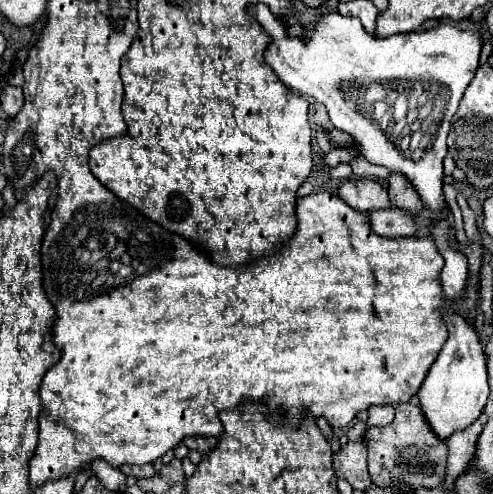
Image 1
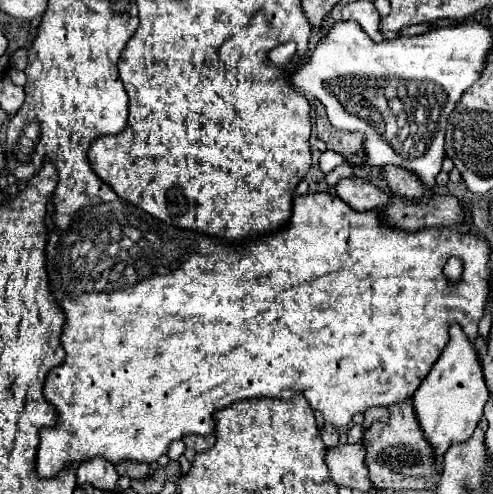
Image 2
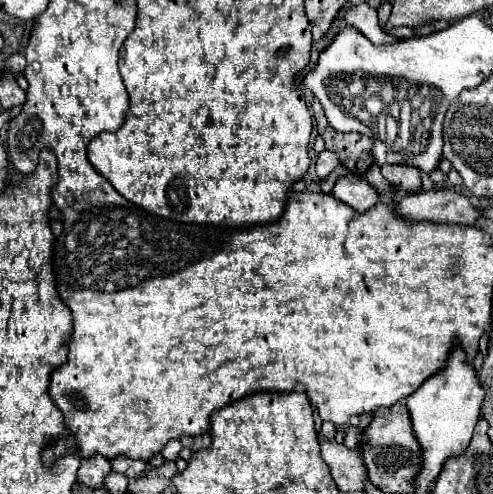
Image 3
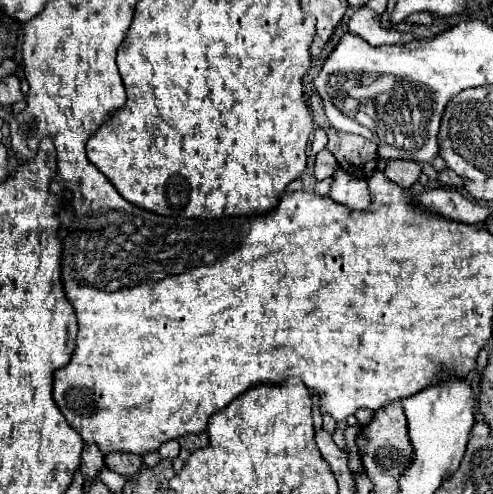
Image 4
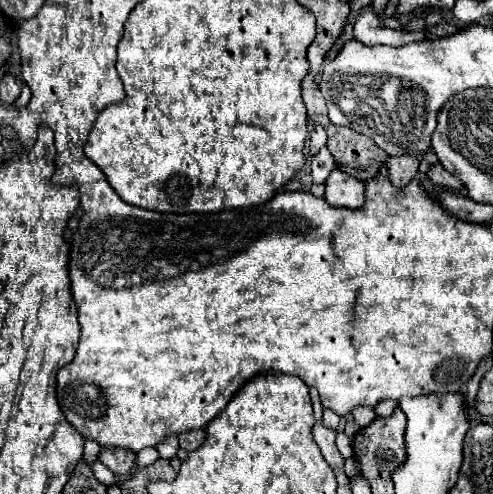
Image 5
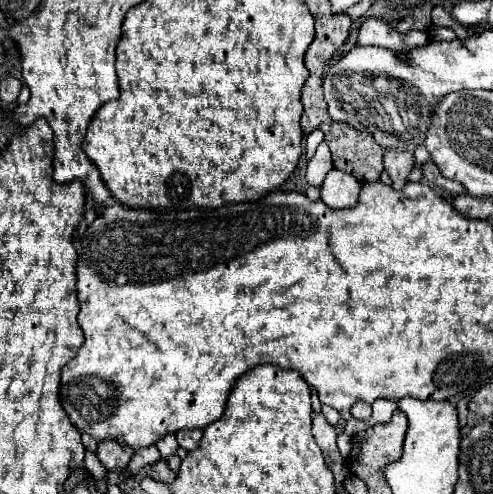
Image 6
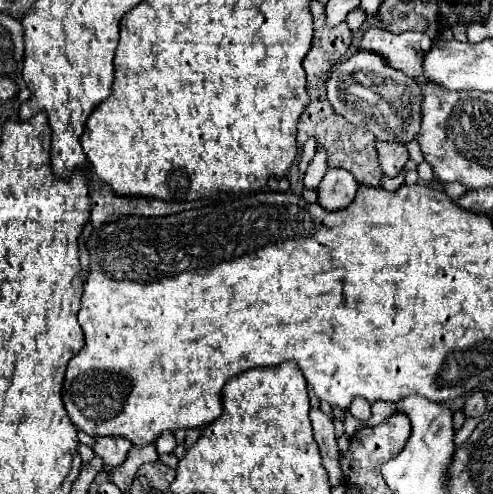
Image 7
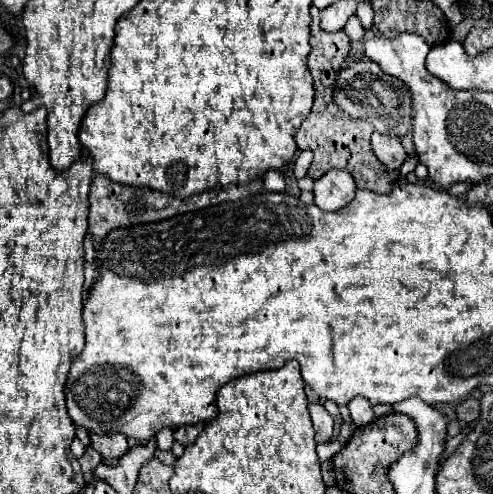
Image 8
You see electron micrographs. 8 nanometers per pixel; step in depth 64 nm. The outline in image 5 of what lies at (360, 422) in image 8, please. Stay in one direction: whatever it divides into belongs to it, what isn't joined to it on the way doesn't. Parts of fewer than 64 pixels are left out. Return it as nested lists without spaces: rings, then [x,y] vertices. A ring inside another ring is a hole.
[[[356,406],[356,408],[352,410],[352,416],[354,416],[354,420],[356,420],[360,426],[368,426],[368,424],[376,418],[374,408],[368,408],[368,406]]]

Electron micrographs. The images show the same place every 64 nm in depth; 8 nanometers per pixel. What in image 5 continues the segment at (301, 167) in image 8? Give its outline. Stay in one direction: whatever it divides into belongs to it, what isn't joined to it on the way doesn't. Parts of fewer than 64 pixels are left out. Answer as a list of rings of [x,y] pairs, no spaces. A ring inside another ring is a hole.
[[[314,126],[312,128],[312,132],[310,132],[310,144],[308,144],[308,150],[310,150],[310,154],[314,156],[316,152],[318,152],[318,148],[320,146],[324,146],[326,144],[326,132],[324,132],[324,128],[322,126]]]

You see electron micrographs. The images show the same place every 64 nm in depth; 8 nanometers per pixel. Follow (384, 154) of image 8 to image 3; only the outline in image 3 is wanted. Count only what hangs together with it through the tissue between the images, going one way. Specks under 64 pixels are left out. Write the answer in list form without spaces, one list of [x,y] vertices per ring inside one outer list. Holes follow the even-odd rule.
[[[384,164],[382,176],[390,180],[396,188],[410,188],[410,192],[420,190],[420,170],[414,166],[402,166],[402,164]]]

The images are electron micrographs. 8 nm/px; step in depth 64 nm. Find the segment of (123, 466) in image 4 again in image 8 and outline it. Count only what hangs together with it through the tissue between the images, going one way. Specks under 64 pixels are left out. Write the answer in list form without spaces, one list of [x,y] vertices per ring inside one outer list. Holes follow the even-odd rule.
[[[90,432],[92,448],[96,448],[104,458],[120,458],[128,450],[128,440],[124,434],[94,434]]]

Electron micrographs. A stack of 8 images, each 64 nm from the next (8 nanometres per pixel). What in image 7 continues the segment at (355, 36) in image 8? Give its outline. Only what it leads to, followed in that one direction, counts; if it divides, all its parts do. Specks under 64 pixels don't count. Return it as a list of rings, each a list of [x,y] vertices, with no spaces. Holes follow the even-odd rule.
[[[358,8],[356,10],[352,10],[350,14],[348,14],[348,18],[346,18],[346,24],[348,24],[348,28],[352,30],[352,32],[358,32],[360,30],[360,26],[364,24],[364,12],[360,12]]]

